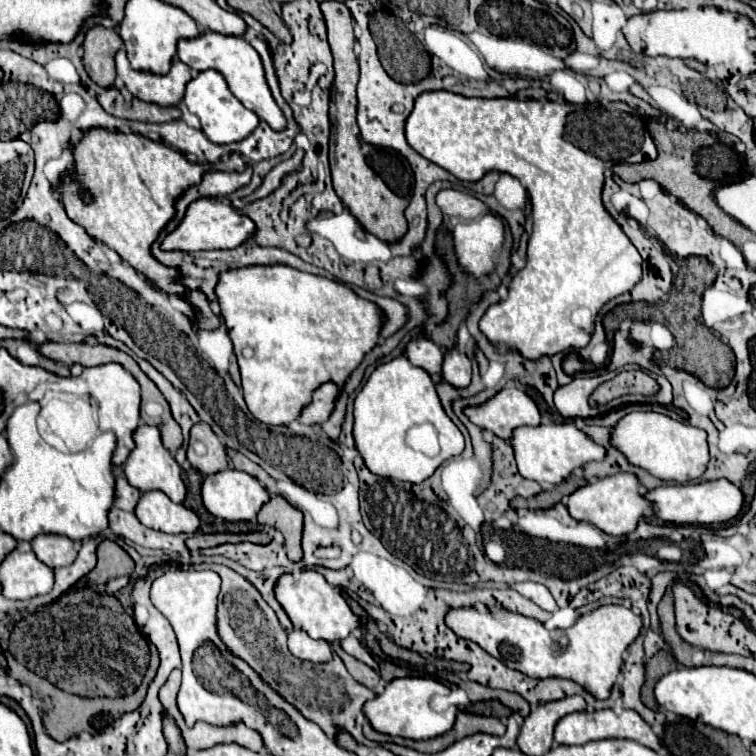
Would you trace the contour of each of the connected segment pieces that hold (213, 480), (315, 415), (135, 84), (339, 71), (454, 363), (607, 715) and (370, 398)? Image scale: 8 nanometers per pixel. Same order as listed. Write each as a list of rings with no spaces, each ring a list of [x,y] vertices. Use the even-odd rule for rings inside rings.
[[[228,468],[224,472],[218,472],[218,474],[204,478],[202,500],[204,500],[206,510],[212,516],[218,516],[218,518],[228,520],[228,522],[240,522],[240,520],[252,522],[252,520],[256,520],[256,514],[260,512],[260,508],[270,500],[270,496],[268,496],[266,488],[254,476],[240,472],[240,470],[234,470],[234,468]]]
[[[326,382],[320,388],[316,388],[316,392],[312,394],[312,402],[308,406],[304,406],[304,410],[298,416],[300,424],[318,424],[318,422],[326,422],[334,402],[338,398],[338,386],[334,382]]]
[[[124,48],[116,54],[116,72],[132,96],[160,106],[178,106],[184,98],[186,84],[192,80],[190,68],[178,58],[174,58],[172,68],[166,76],[138,72],[130,66]]]
[[[324,2],[322,12],[328,26],[328,42],[334,54],[336,70],[336,80],[332,84],[330,96],[330,112],[334,118],[334,136],[330,140],[330,168],[334,174],[334,190],[344,206],[352,212],[352,216],[366,228],[366,232],[388,244],[394,244],[408,230],[408,222],[404,218],[404,208],[408,206],[408,202],[396,196],[366,162],[366,146],[362,146],[360,130],[356,128],[356,84],[360,72],[354,54],[354,20],[350,10],[342,2]]]
[[[452,348],[450,352],[446,352],[442,376],[448,384],[452,384],[456,388],[466,388],[470,384],[470,376],[472,376],[472,364],[458,348]]]
[[[596,710],[596,712],[572,712],[564,716],[556,724],[554,740],[558,744],[586,744],[592,740],[606,740],[606,738],[628,738],[642,746],[648,746],[656,752],[662,752],[664,746],[660,738],[652,732],[652,728],[634,712],[634,710]]]
[[[406,356],[378,366],[360,390],[360,394],[356,396],[354,442],[360,456],[364,458],[366,468],[372,474],[410,484],[420,484],[428,480],[444,460],[454,458],[464,450],[464,436],[444,412],[432,378],[422,368],[412,366]],[[422,422],[432,422],[438,428],[438,456],[426,456],[424,452],[412,450],[404,444],[404,432],[410,426]]]

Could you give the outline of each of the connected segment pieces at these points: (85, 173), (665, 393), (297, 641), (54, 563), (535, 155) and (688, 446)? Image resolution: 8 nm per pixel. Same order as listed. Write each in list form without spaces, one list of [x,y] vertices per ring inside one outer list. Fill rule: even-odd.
[[[92,128],[88,132],[84,132],[84,140],[74,146],[74,160],[76,160],[76,170],[80,174],[80,180],[66,180],[60,184],[58,188],[58,194],[62,196],[64,200],[64,208],[68,212],[68,216],[80,224],[82,228],[86,228],[86,232],[94,238],[94,240],[100,240],[102,244],[106,244],[108,248],[112,248],[114,252],[118,252],[118,256],[128,262],[136,272],[142,272],[160,292],[164,294],[178,294],[182,298],[186,298],[190,302],[190,306],[194,308],[194,314],[196,314],[196,320],[194,324],[198,328],[204,328],[204,330],[216,330],[222,320],[210,310],[210,304],[208,304],[208,298],[204,296],[204,292],[200,292],[198,288],[192,290],[192,288],[186,288],[184,284],[180,284],[180,270],[178,268],[170,268],[170,266],[164,266],[160,264],[152,254],[150,254],[150,248],[154,244],[154,240],[160,236],[160,232],[166,228],[166,224],[176,216],[176,200],[190,188],[190,186],[196,186],[200,184],[202,176],[210,170],[232,170],[234,166],[234,156],[230,158],[230,162],[216,162],[216,164],[204,164],[204,166],[198,166],[198,164],[192,164],[188,162],[178,150],[170,148],[168,144],[164,142],[152,142],[148,138],[142,138],[142,136],[128,136],[128,134],[122,134],[122,132],[108,132],[108,130],[102,130],[102,128]],[[86,192],[92,196],[92,202],[86,202],[80,198],[80,194]]]
[[[656,376],[658,384],[662,386],[662,392],[652,396],[652,398],[646,398],[646,402],[654,402],[654,404],[662,404],[662,406],[670,406],[672,404],[672,388],[668,384],[668,380],[664,376]]]
[[[292,630],[288,636],[290,652],[308,662],[328,662],[332,660],[330,644],[324,640],[312,640],[304,630]]]
[[[42,534],[32,540],[32,550],[50,568],[60,568],[68,566],[76,560],[78,548],[76,542],[66,538],[66,536],[56,536],[56,534]]]
[[[438,90],[438,92],[424,92],[424,94],[420,94],[416,98],[414,110],[412,110],[412,114],[408,116],[408,122],[406,122],[406,138],[408,138],[408,144],[420,156],[424,156],[430,162],[442,166],[444,170],[448,170],[450,174],[454,174],[458,180],[478,182],[484,174],[496,170],[496,172],[506,172],[506,174],[518,178],[522,182],[522,186],[528,190],[530,200],[532,200],[532,214],[534,214],[532,234],[530,234],[530,240],[528,240],[528,262],[512,278],[512,282],[508,286],[508,298],[492,304],[484,312],[484,316],[480,318],[480,330],[490,340],[490,344],[494,344],[496,348],[502,344],[502,346],[506,346],[510,350],[516,350],[526,360],[538,360],[540,356],[554,356],[558,352],[570,352],[570,350],[584,348],[590,342],[592,334],[594,334],[594,322],[596,322],[596,316],[598,316],[600,308],[608,300],[612,300],[612,298],[616,298],[616,296],[620,296],[624,292],[630,292],[642,280],[642,256],[638,254],[636,246],[628,240],[628,236],[622,232],[622,228],[616,224],[616,220],[612,220],[612,216],[608,214],[608,210],[602,204],[604,170],[608,168],[606,162],[598,160],[592,154],[586,154],[584,150],[580,150],[578,146],[574,146],[572,142],[568,142],[564,138],[564,130],[566,130],[568,116],[572,114],[572,110],[574,110],[572,104],[558,104],[558,102],[548,102],[548,100],[516,100],[516,98],[492,98],[492,100],[486,100],[486,98],[466,98],[466,96],[460,96],[460,94],[446,92],[446,90]]]
[[[632,412],[624,416],[612,434],[612,444],[634,464],[662,480],[686,484],[698,480],[710,462],[706,432],[656,412]]]

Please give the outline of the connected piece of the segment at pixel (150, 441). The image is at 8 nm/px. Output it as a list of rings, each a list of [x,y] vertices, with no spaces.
[[[140,424],[138,430],[134,432],[134,442],[136,448],[132,450],[132,454],[128,456],[126,464],[124,464],[124,472],[128,476],[128,482],[138,488],[140,492],[150,492],[150,490],[160,490],[164,492],[172,502],[182,504],[186,498],[186,486],[182,482],[182,470],[178,466],[178,462],[174,460],[174,456],[164,448],[162,440],[160,440],[160,426],[148,426],[148,424]]]

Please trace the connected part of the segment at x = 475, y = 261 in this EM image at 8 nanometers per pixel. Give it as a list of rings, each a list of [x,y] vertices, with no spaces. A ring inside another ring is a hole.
[[[486,214],[454,228],[454,250],[460,266],[474,278],[492,272],[494,252],[504,242],[504,226],[498,216]]]

